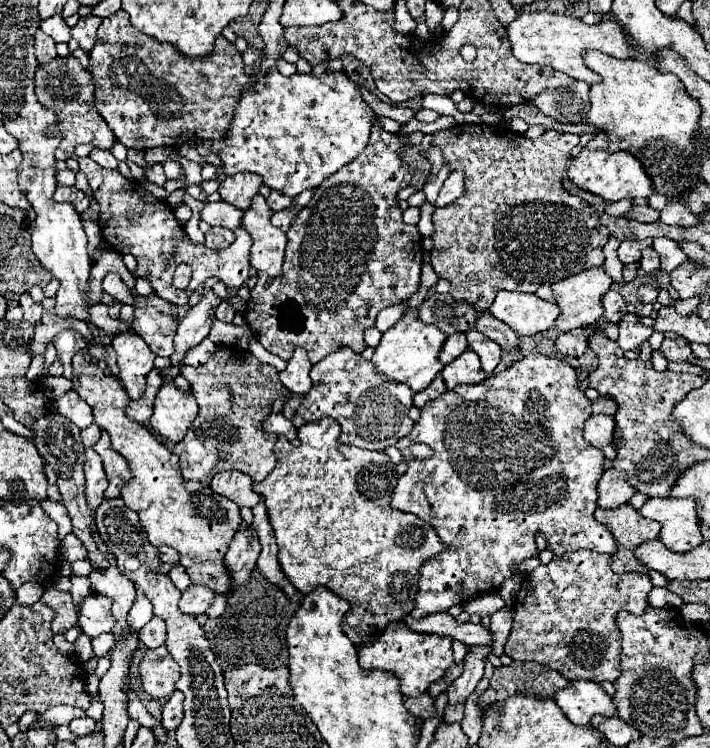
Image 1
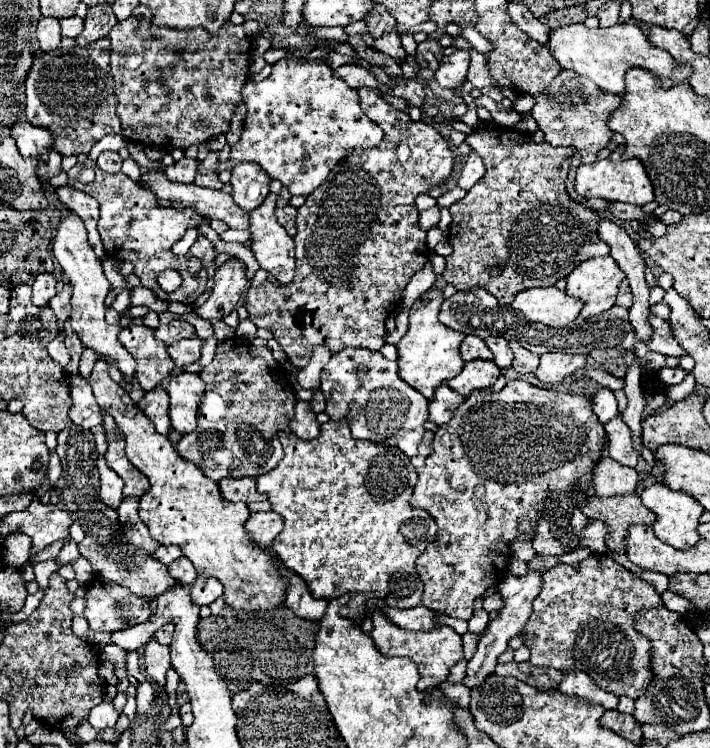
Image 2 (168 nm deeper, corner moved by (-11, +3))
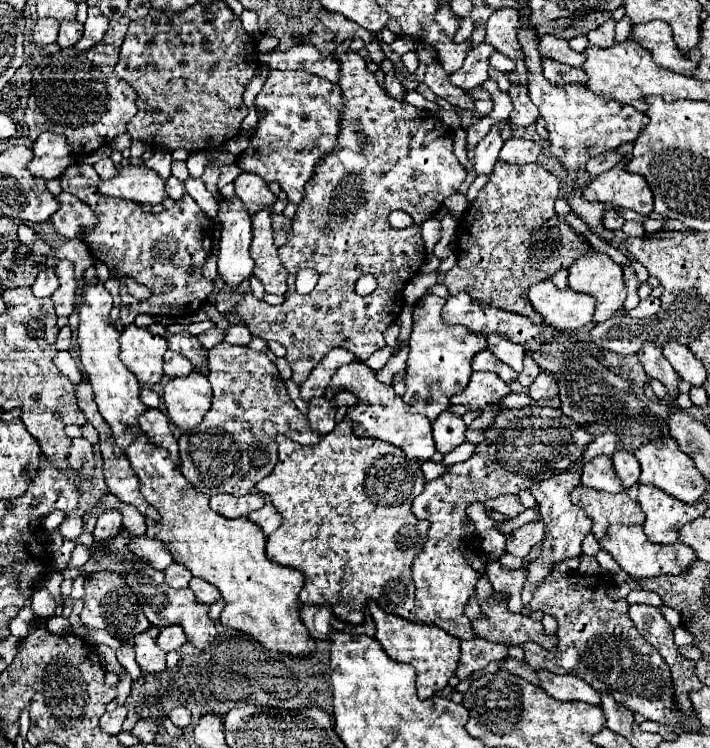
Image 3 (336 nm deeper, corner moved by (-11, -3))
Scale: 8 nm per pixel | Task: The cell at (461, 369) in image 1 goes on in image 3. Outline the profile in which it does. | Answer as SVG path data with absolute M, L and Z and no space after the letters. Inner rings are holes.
M474 372L470 378L468 388L452 396L452 404L462 404L468 410L482 410L482 414L474 421L476 426L467 426L466 438L472 444L480 444L484 440L484 430L494 425L502 398L510 394L510 386L492 372ZM498 406L498 408L497 408Z

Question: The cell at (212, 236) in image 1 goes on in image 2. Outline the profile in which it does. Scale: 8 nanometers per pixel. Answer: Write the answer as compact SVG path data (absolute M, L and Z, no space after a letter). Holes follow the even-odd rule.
M228 228L219 237L224 242L240 242L240 244L244 244L244 242L250 240L250 230L232 230L232 228Z

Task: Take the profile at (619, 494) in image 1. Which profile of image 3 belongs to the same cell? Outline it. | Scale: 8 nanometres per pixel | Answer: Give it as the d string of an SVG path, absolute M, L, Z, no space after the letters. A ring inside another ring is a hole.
M596 456L590 462L586 462L582 466L580 482L584 486L590 486L590 488L602 490L602 492L620 492L622 490L610 456Z

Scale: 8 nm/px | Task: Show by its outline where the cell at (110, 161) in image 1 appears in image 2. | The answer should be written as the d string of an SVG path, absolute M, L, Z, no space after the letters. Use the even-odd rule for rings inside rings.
M106 150L106 152L102 152L102 154L98 156L96 164L98 164L104 172L116 174L116 172L120 172L120 168L122 168L122 158L118 156L118 152L110 152L110 150Z

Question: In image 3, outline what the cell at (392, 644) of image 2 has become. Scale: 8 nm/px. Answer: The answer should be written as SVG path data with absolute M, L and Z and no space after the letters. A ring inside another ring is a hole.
M374 601L369 602L368 609L376 624L376 640L382 644L384 652L396 662L414 666L418 698L426 700L436 692L440 692L448 684L448 678L454 676L454 670L458 666L460 640L452 638L438 626L428 626L428 624L404 620L400 616L392 616L384 612Z

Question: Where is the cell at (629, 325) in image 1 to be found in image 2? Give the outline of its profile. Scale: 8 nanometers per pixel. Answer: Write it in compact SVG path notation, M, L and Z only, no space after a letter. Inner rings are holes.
M648 314L648 322L652 326L652 336L646 340L646 346L654 352L660 352L664 356L682 356L686 354L676 340L672 340L672 328L666 320L660 320L654 314Z

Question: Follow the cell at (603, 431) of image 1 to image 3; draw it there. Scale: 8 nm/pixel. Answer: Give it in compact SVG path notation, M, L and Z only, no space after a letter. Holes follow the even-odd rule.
M616 450L612 460L614 460L616 476L620 478L624 490L630 490L640 476L640 464L636 462L636 456L632 454L632 450Z

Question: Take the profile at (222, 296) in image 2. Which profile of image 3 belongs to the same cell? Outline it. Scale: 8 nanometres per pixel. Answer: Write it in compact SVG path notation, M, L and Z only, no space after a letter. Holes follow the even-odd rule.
M220 196L220 208L218 208L218 218L222 224L222 234L218 242L218 272L224 276L228 286L240 286L244 278L252 276L254 260L250 258L250 240L252 240L252 228L250 228L250 216L246 214L246 206L238 196L232 198L222 198Z

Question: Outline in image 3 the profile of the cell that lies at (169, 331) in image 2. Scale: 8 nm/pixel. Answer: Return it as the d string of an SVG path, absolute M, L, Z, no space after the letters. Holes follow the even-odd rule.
M180 332L180 334L174 334L168 338L170 342L170 348L174 352L180 352L182 356L186 356L196 368L204 368L208 366L208 352L202 348L200 340L188 332Z

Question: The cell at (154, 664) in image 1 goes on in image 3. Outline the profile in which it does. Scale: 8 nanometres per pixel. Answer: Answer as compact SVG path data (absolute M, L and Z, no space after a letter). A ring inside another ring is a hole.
M150 626L146 632L134 636L136 662L146 672L160 672L166 668L166 652L162 652L160 646L156 644L158 632L160 632L158 628Z

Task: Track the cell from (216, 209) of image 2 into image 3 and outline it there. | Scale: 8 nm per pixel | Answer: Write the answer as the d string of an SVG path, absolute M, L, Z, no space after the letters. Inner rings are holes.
M122 166L114 178L98 184L102 196L118 196L140 204L162 204L166 198L164 180L144 166Z

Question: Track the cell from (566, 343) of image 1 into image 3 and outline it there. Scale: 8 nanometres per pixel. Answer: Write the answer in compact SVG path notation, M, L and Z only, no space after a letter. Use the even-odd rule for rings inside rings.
M540 372L540 376L534 380L534 384L530 386L530 392L528 392L528 396L532 400L550 400L556 394L558 394L556 380L552 380L552 376L544 374L544 372Z

